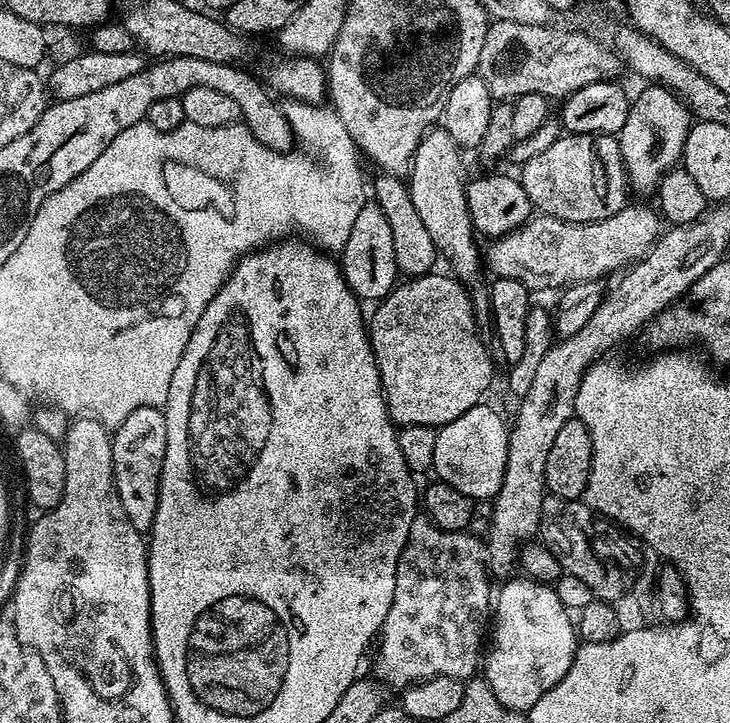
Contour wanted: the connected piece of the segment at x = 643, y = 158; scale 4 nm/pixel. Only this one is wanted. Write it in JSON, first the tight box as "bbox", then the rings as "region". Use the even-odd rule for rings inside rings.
{"bbox":[618,86,694,193],"region":[[[659,86],[645,88],[648,89],[637,100],[635,97],[631,101],[626,122],[618,133],[620,153],[633,193],[659,189],[664,175],[681,163],[688,129],[694,123],[688,105],[675,92]]]}

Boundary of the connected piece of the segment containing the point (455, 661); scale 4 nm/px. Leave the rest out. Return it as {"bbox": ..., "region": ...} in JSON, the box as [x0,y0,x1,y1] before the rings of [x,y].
{"bbox":[374,518,494,690],"region":[[[417,518],[410,526],[408,541],[404,543],[400,561],[396,563],[394,598],[385,612],[375,645],[374,676],[381,685],[389,684],[392,688],[407,690],[414,684],[439,676],[467,681],[477,675],[482,664],[482,649],[486,644],[486,629],[490,624],[494,584],[492,588],[488,572],[484,569],[485,545],[483,548],[474,537],[468,535],[467,531],[444,530],[427,518]]]}

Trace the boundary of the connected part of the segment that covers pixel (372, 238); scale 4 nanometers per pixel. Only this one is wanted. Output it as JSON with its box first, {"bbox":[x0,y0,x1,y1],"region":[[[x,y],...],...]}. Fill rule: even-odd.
{"bbox":[338,202,398,302],"region":[[[365,202],[362,210],[358,210],[358,218],[354,218],[354,227],[339,253],[338,263],[344,273],[344,281],[348,283],[348,289],[361,302],[379,302],[396,287],[398,273],[394,262],[390,222],[386,222],[386,214],[382,214],[375,202]]]}

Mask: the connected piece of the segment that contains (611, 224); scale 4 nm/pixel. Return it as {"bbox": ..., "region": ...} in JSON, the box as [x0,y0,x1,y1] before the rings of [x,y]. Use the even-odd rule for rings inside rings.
{"bbox":[486,206,662,290],"region":[[[625,206],[618,214],[589,224],[571,224],[562,218],[533,214],[520,228],[489,243],[492,245],[486,248],[487,271],[489,268],[496,278],[514,278],[529,290],[547,284],[567,286],[577,280],[599,280],[606,272],[623,269],[641,259],[661,235],[662,220],[655,207],[632,207]]]}

